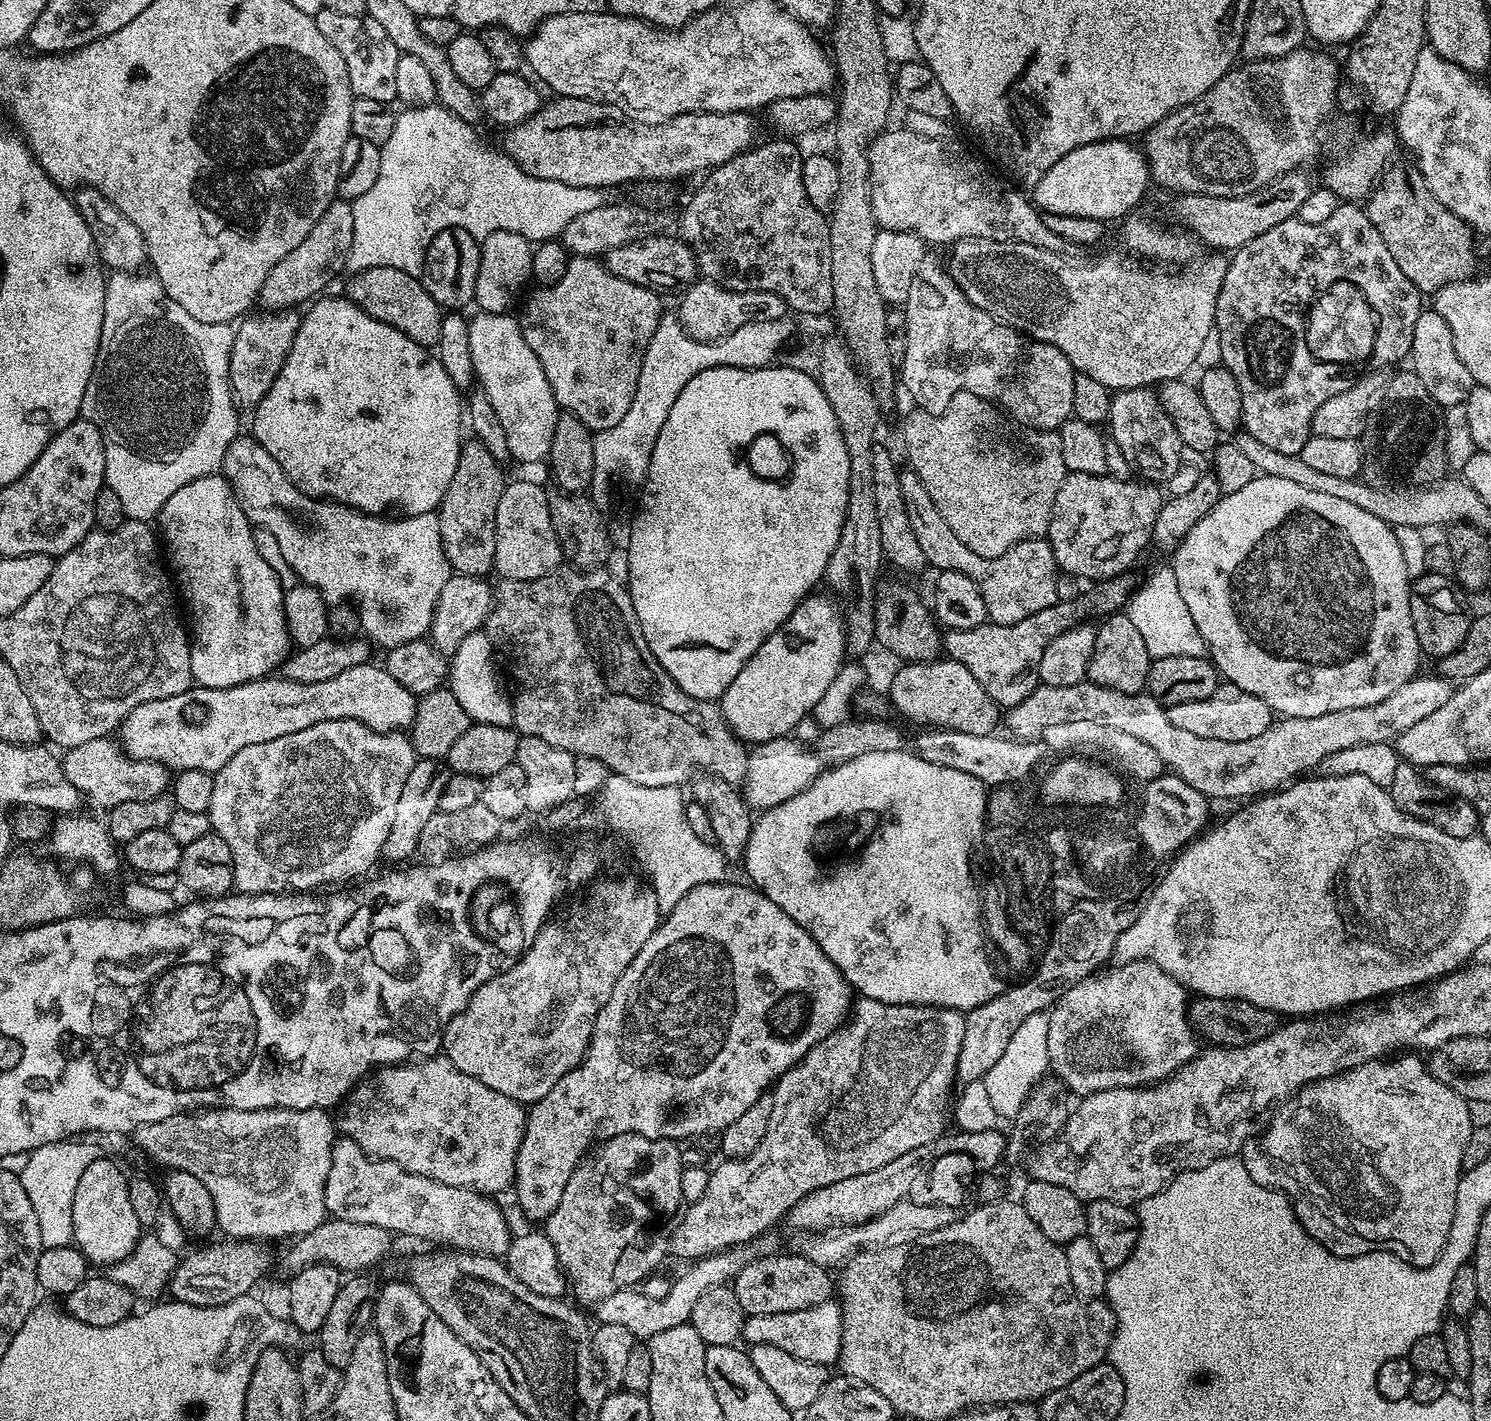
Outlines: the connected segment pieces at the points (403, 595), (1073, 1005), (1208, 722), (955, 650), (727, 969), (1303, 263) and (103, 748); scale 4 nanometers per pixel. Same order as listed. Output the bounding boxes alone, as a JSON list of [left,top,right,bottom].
[[222,434,454,650],[1048,960,1198,1098],[1167,682,1274,742],[942,575,1134,710],[514,883,854,1222],[1214,202,1422,456],[62,738,170,810]]

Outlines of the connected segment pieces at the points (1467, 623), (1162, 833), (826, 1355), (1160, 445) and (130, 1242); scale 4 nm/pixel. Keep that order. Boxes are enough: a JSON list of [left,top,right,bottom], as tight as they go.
[[1410,571,1474,657],[1141,774,1209,857],[742,1299,844,1366],[1106,388,1185,482],[73,1160,142,1265]]

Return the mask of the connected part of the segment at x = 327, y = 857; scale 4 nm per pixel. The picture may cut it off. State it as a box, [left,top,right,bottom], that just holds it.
[207,719,417,895]

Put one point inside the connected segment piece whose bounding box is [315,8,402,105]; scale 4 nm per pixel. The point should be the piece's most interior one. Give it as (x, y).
(371, 59)

